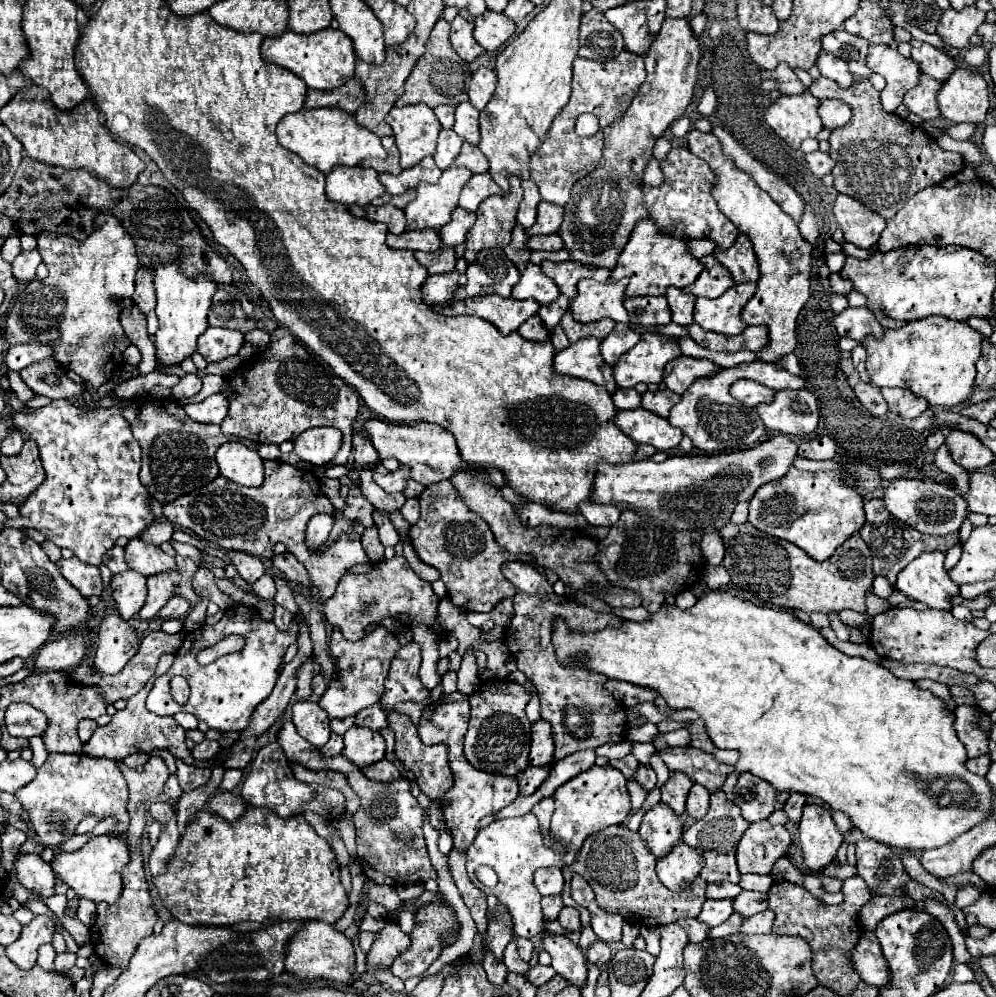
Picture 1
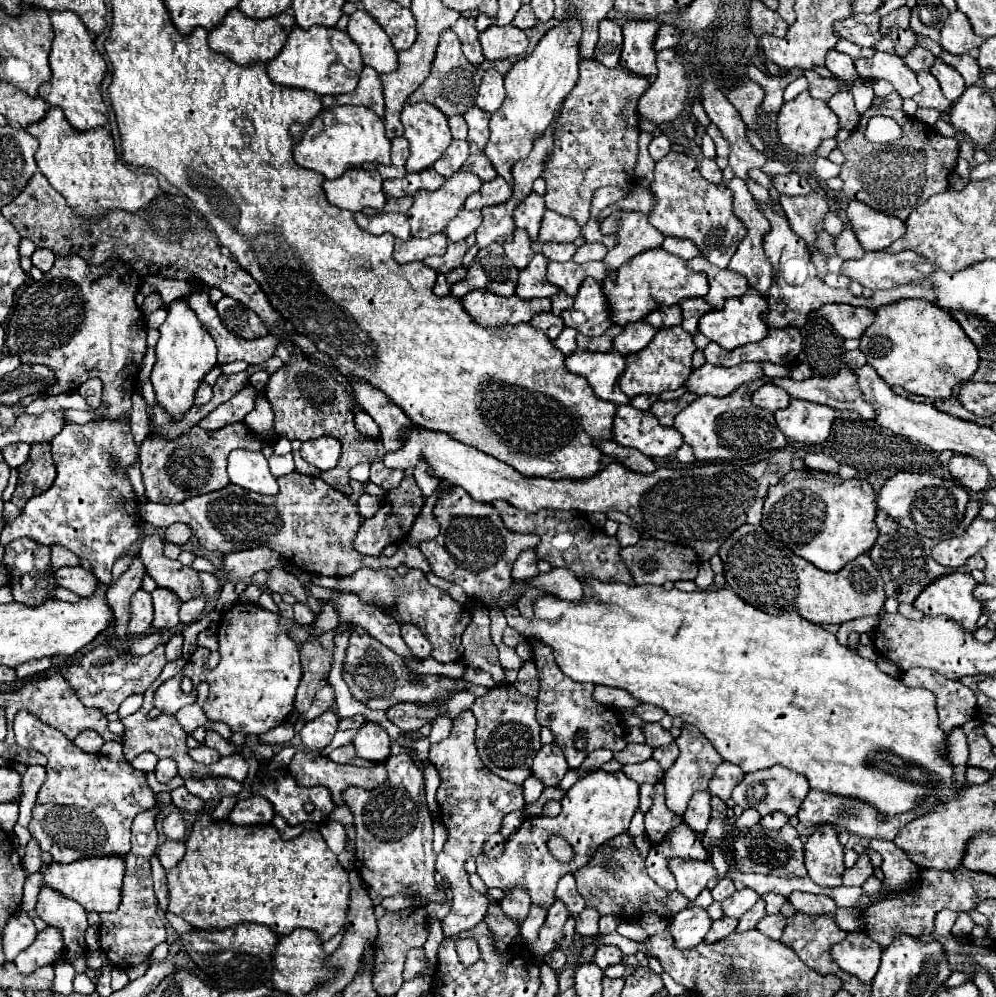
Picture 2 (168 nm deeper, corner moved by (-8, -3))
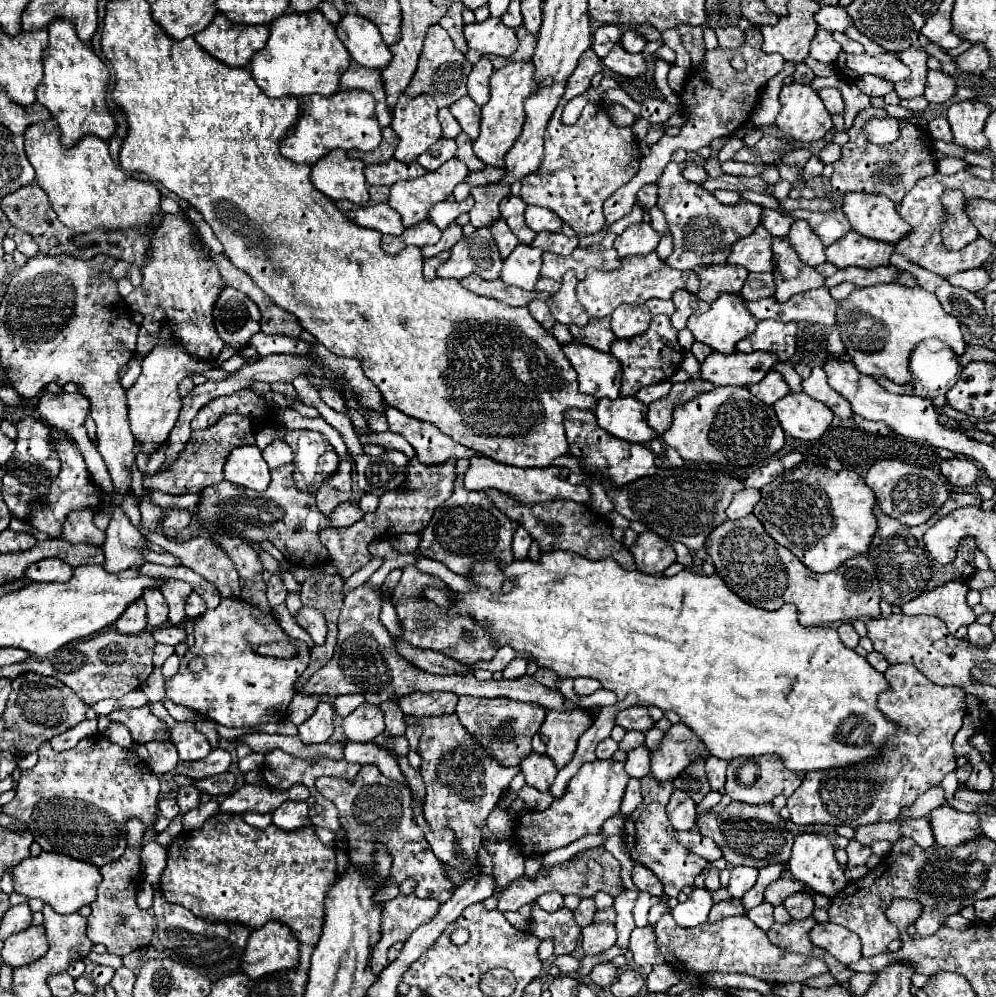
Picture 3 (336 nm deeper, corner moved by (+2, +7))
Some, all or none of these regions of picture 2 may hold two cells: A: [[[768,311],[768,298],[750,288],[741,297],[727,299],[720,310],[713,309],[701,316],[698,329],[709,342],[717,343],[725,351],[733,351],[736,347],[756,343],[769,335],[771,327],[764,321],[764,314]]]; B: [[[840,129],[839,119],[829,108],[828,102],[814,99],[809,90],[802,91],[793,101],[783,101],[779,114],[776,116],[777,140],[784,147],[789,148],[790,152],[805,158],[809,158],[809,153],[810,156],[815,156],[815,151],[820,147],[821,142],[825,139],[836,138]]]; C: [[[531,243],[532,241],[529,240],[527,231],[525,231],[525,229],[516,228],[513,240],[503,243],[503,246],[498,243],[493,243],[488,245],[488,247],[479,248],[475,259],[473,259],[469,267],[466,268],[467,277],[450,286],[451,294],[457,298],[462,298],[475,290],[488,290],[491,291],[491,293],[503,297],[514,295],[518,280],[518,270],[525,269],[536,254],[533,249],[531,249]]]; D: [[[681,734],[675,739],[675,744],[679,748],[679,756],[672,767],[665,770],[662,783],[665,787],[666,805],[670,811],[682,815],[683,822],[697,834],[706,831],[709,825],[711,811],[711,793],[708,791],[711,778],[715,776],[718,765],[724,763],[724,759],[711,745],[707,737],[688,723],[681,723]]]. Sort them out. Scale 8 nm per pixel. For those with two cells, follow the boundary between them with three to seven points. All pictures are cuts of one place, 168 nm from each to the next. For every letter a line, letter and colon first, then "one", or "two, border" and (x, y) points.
A: one
B: one
C: two, border (503, 246), (504, 253), (517, 270)
D: two, border (707, 790), (697, 791), (688, 800), (682, 814)

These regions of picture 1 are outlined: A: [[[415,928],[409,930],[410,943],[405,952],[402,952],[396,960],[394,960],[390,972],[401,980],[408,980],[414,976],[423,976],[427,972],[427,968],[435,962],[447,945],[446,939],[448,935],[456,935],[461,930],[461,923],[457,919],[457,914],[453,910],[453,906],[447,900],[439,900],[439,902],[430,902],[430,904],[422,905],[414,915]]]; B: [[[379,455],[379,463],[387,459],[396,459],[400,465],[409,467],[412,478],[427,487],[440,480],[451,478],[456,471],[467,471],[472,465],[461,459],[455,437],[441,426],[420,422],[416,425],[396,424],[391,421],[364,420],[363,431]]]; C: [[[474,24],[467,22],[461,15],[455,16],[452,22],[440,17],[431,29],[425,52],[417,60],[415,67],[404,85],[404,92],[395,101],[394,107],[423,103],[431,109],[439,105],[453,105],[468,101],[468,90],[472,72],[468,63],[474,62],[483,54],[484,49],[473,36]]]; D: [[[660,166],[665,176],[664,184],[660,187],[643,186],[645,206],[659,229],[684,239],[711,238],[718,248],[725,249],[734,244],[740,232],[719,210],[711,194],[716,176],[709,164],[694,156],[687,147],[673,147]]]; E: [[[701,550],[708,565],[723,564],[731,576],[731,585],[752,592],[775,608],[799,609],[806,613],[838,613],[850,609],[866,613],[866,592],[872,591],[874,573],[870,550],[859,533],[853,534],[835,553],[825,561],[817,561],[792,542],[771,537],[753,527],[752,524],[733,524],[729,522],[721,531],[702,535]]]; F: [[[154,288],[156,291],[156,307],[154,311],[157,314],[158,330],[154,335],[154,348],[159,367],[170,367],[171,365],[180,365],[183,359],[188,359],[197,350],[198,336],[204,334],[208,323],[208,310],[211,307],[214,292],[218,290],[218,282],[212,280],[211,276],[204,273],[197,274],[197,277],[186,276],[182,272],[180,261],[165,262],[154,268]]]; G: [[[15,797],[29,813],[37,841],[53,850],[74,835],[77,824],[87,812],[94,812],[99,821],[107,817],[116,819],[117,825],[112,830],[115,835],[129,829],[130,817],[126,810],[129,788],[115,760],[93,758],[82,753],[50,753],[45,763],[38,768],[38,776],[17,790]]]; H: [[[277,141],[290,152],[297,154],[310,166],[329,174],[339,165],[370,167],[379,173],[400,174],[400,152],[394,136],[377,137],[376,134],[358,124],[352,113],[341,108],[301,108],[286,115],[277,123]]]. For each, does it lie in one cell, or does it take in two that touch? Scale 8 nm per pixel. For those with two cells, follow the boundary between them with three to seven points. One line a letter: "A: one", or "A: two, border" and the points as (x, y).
A: one
B: one
C: two, border (450, 22), (450, 45), (467, 63)
D: one
E: two, border (720, 531), (725, 548), (722, 562)
F: one
G: one
H: two, border (380, 137), (386, 156), (384, 158), (365, 157), (360, 164)

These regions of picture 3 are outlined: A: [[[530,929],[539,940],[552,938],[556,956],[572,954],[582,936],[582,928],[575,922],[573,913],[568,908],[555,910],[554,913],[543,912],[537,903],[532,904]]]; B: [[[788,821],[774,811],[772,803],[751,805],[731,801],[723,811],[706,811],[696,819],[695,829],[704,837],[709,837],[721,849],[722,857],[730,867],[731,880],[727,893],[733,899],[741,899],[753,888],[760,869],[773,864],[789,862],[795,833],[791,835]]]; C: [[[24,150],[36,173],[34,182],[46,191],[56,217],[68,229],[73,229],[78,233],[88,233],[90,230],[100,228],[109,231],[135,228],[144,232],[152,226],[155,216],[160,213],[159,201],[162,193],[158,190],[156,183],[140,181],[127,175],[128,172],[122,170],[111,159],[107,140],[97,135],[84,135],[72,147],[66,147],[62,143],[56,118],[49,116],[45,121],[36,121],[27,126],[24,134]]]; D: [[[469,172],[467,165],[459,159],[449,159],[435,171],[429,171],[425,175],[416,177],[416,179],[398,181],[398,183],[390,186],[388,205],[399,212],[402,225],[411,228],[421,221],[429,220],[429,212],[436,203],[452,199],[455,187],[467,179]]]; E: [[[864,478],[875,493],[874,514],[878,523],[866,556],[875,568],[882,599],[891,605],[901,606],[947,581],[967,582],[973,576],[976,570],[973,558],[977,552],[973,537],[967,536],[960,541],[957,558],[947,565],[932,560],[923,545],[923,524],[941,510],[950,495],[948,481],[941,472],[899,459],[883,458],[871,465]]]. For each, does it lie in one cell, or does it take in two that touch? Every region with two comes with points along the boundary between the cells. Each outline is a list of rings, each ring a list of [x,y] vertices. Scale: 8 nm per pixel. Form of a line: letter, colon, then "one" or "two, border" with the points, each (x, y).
A: one
B: two, border (730, 867), (746, 865), (758, 870)
C: one
D: one
E: two, border (876, 506), (888, 516), (899, 520), (903, 524), (911, 526), (922, 525)

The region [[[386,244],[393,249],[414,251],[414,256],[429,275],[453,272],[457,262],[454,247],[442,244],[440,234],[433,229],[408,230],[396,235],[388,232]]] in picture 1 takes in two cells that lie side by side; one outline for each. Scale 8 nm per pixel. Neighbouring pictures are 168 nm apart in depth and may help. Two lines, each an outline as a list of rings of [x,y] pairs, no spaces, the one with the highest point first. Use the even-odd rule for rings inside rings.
[[[433,229],[408,230],[396,235],[388,232],[386,244],[393,249],[408,249],[409,251],[435,252],[441,248],[442,240],[438,231]]]
[[[445,244],[431,253],[414,251],[414,256],[429,275],[445,275],[445,273],[453,272],[457,262],[454,247]]]

